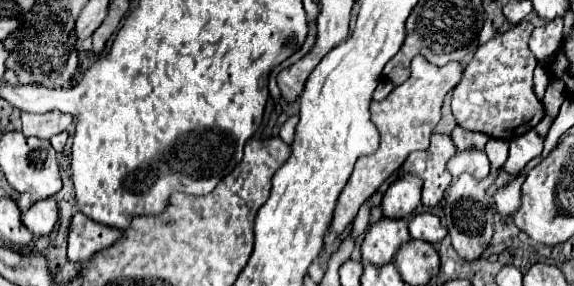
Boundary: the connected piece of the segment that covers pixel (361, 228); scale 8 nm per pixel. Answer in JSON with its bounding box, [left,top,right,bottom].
[349,203,371,239]

